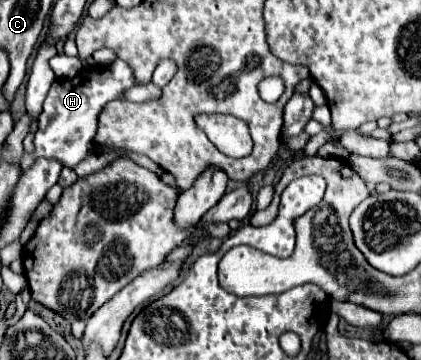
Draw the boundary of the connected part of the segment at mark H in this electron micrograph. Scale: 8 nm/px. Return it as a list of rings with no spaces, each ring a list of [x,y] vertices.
[[[115,60],[109,68],[85,68],[71,80],[55,80],[43,102],[43,112],[39,116],[39,128],[33,140],[33,158],[57,158],[63,162],[63,166],[75,168],[79,160],[83,160],[89,154],[95,154],[93,136],[97,132],[97,116],[101,108],[107,102],[121,98],[123,90],[131,86],[135,86],[135,78],[129,64],[123,60]]]

